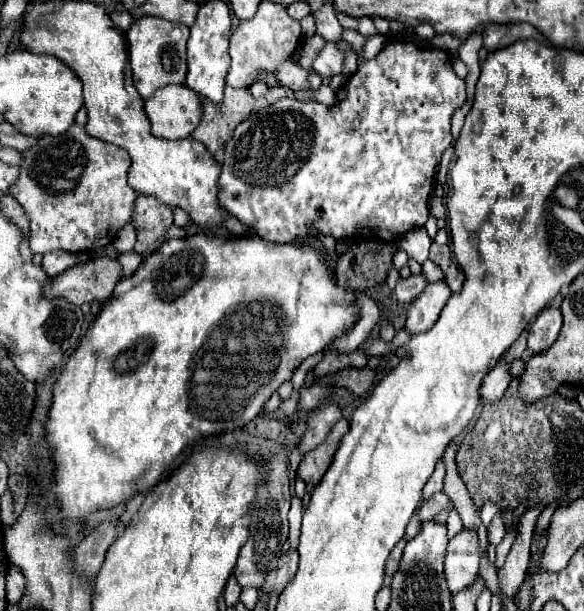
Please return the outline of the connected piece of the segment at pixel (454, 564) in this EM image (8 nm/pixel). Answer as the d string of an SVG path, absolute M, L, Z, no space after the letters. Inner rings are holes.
M464 528L458 536L454 536L448 544L444 572L448 578L448 588L452 594L460 592L464 586L472 584L480 572L482 548L478 542L478 534L474 530Z

